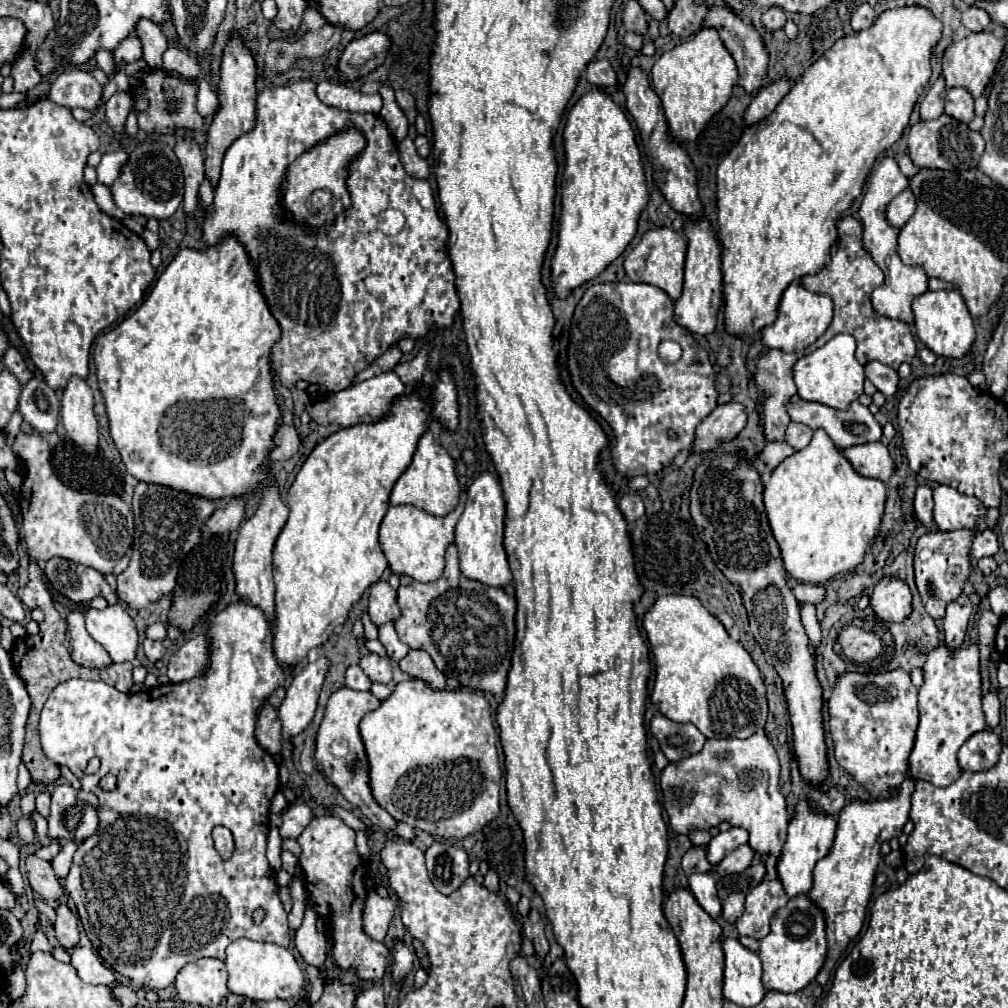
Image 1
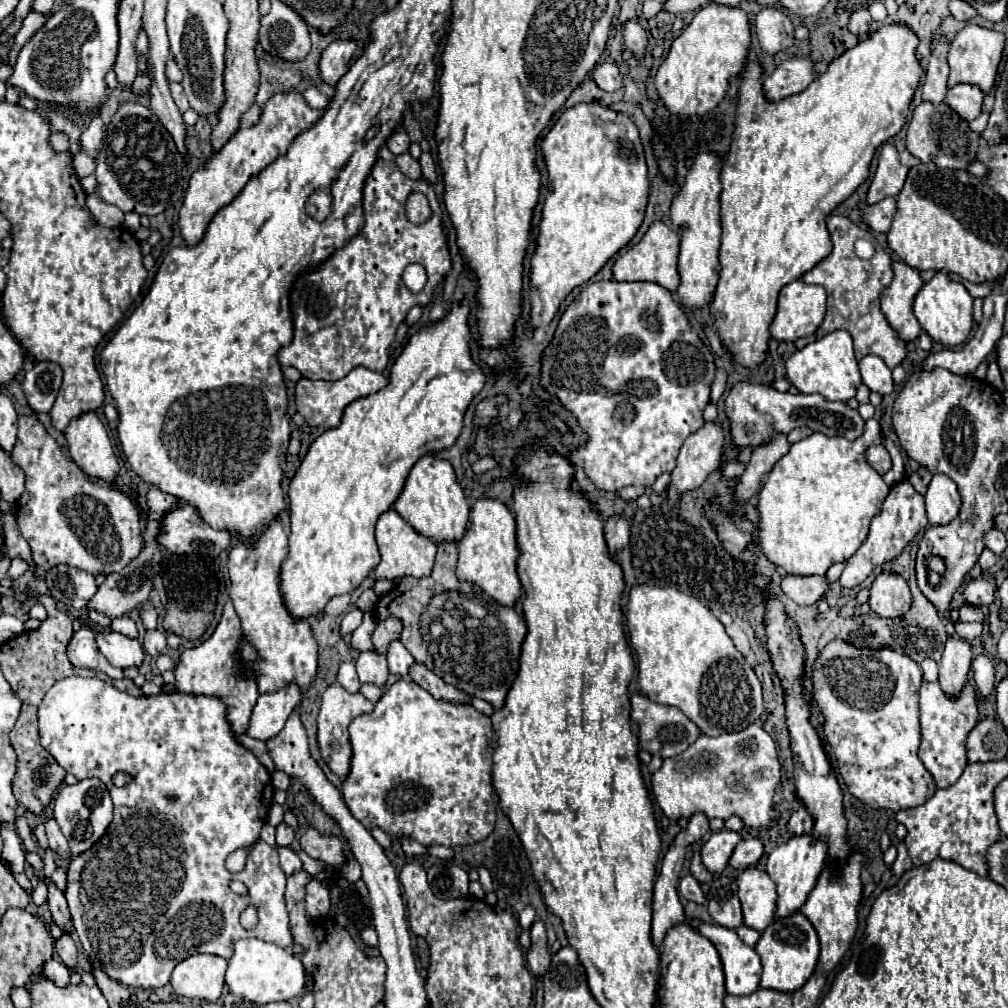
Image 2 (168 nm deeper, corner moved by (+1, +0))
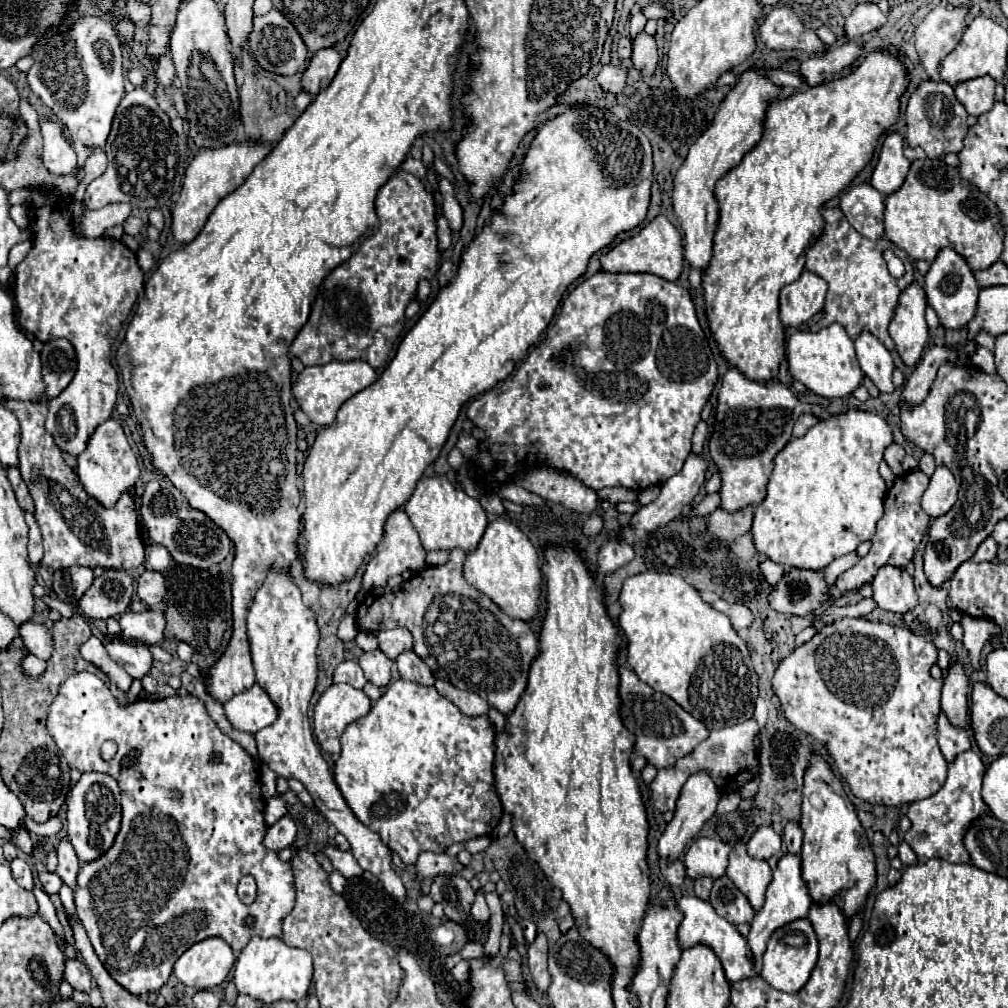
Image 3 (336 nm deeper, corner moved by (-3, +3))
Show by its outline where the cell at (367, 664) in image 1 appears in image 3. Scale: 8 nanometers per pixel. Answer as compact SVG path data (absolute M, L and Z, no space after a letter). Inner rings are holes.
M381 649L363 653L363 655L359 657L359 665L361 665L363 673L365 673L365 679L371 681L373 685L385 687L385 685L389 683L393 661L391 661Z

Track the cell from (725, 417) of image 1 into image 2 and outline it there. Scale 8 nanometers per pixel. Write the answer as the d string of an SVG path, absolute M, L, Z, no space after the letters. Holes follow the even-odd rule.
M715 422L705 424L701 430L691 434L677 458L677 468L671 472L665 498L677 502L681 494L697 490L707 474L719 468L723 450L723 432Z

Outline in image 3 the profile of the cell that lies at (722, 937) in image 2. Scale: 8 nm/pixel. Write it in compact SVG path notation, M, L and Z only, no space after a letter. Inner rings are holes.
M681 897L679 899L679 909L683 911L685 919L679 925L679 943L681 947L691 947L695 943L703 943L715 951L715 955L723 963L723 971L729 983L737 983L741 979L749 979L757 975L757 967L753 961L753 953L747 945L747 939L737 931L735 925L725 921L721 915L715 913L709 901L703 901L699 897Z

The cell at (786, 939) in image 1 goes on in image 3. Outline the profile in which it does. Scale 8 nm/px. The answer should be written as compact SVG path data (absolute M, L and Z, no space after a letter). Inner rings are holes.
M797 919L781 929L777 929L769 941L767 941L767 951L763 953L763 967L761 967L761 977L775 989L785 991L785 993L797 993L809 979L815 963L817 963L817 953L819 953L819 943L817 935L813 931L813 925L809 919Z

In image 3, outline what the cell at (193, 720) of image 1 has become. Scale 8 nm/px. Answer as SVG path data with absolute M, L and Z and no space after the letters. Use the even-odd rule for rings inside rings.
M81 671L59 687L49 707L47 729L71 769L107 773L121 787L121 829L107 853L95 861L81 863L75 889L75 913L99 961L119 985L133 995L159 991L167 983L175 961L191 945L211 937L229 943L235 955L255 935L281 937L281 923L295 903L293 871L289 863L263 845L267 835L265 799L253 757L217 727L207 713L205 701L193 695L175 695L119 705L105 681ZM107 739L119 747L111 763L103 763L99 755ZM129 753L137 757L133 763L123 765ZM243 875L253 875L257 881L257 899L251 905L241 903L237 897L237 883ZM245 917L253 917L253 925L245 925Z

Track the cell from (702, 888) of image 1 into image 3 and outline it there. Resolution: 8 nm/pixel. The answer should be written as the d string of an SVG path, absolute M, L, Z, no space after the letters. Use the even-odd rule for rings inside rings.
M661 861L661 873L671 885L677 885L677 887L681 887L685 883L685 879L687 879L683 861L675 861L675 863L667 865L667 867L665 867L665 861Z

